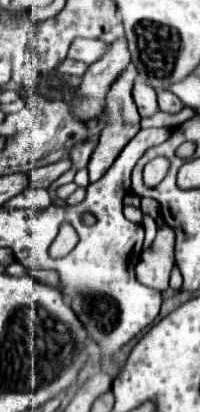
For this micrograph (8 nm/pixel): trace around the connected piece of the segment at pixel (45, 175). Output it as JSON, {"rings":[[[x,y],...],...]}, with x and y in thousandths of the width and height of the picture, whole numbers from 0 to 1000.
{"rings":[[[315,386],[315,391],[285,391],[265,400],[225,400],[225,405],[195,405],[195,410],[165,410],[135,420],[145,430],[145,454],[215,454],[235,459],[295,425],[315,425],[335,410],[355,405],[355,391],[345,386]]]}

